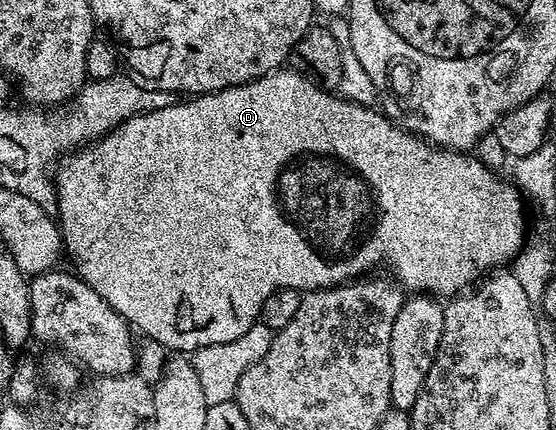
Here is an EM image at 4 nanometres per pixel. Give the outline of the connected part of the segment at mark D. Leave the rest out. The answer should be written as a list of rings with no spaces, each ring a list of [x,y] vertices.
[[[280,67],[275,72],[267,73],[263,77],[256,77],[254,81],[244,85],[234,85],[216,93],[200,93],[192,96],[190,99],[176,100],[175,104],[169,107],[161,107],[157,111],[149,111],[148,113],[131,117],[124,125],[111,129],[104,137],[99,138],[98,141],[90,142],[66,154],[58,162],[57,168],[54,170],[55,203],[57,214],[59,213],[57,221],[61,226],[61,236],[66,256],[71,256],[71,261],[75,264],[73,266],[74,272],[82,277],[85,283],[89,283],[89,287],[93,287],[93,291],[97,291],[97,295],[101,295],[101,299],[105,299],[105,303],[109,303],[109,307],[113,307],[113,311],[120,313],[127,320],[128,325],[134,327],[138,332],[140,329],[144,338],[161,343],[169,351],[178,351],[180,354],[190,355],[195,350],[201,347],[209,347],[213,343],[229,343],[232,339],[239,339],[241,335],[245,335],[245,331],[252,329],[259,321],[261,307],[265,303],[265,299],[269,299],[269,295],[273,295],[273,291],[281,291],[282,289],[298,289],[300,291],[332,289],[335,285],[345,285],[352,279],[359,279],[364,275],[370,274],[372,271],[375,271],[370,271],[370,269],[377,268],[379,264],[383,264],[392,273],[388,274],[404,290],[410,291],[412,294],[430,295],[436,299],[450,299],[456,293],[474,286],[480,278],[492,272],[496,267],[503,267],[508,263],[514,262],[525,244],[525,232],[523,233],[523,203],[525,204],[525,197],[510,180],[507,180],[507,182],[502,181],[499,177],[495,177],[497,173],[494,168],[483,165],[470,152],[436,147],[424,141],[422,137],[404,129],[402,124],[395,122],[394,125],[389,118],[382,117],[377,111],[378,108],[353,103],[342,95],[336,95],[334,92],[322,89],[321,86],[315,84],[310,77],[302,72],[296,71],[294,68],[292,68],[293,70],[287,68]]]

